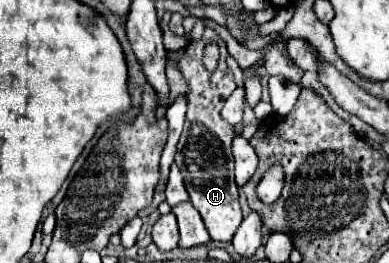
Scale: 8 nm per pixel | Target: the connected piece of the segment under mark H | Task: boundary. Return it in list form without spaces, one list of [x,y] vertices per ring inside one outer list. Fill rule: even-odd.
[[[206,27],[204,37],[200,37],[198,41],[190,41],[182,59],[178,61],[178,67],[190,85],[190,95],[188,95],[188,115],[186,115],[184,131],[182,131],[178,153],[176,153],[176,163],[186,181],[186,189],[190,193],[192,205],[200,211],[210,237],[214,241],[224,241],[224,243],[232,241],[236,229],[242,223],[238,187],[234,183],[234,159],[230,155],[234,133],[232,133],[232,125],[224,121],[220,115],[220,109],[224,107],[226,99],[236,89],[234,75],[226,65],[226,57],[228,57],[228,51],[226,51],[224,39],[212,27]],[[206,39],[216,39],[220,45],[222,59],[220,59],[216,73],[208,73],[202,65],[202,53],[204,53]],[[204,143],[206,147],[202,147]]]

